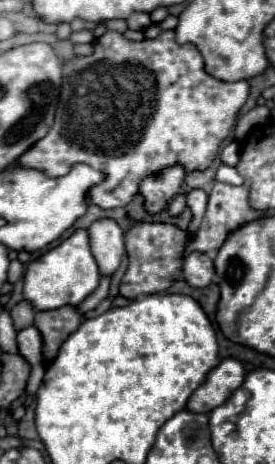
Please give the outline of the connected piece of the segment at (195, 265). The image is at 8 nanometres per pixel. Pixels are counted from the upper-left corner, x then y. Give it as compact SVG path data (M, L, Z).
M191 252L183 262L183 278L195 288L205 288L215 274L213 260L207 254Z

